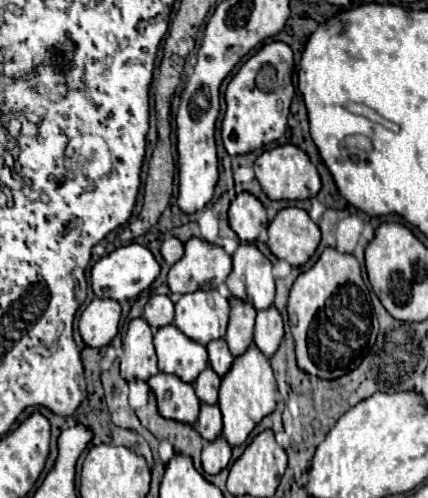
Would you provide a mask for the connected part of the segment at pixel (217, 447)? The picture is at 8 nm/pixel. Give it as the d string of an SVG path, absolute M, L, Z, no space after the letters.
M218 436L214 442L206 442L202 450L202 468L208 474L218 474L222 468L228 466L232 456L230 444L224 440L224 436Z

